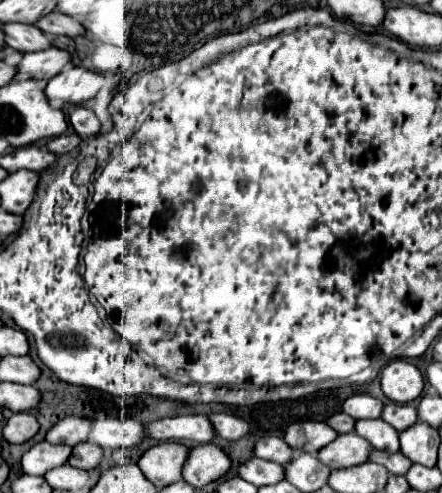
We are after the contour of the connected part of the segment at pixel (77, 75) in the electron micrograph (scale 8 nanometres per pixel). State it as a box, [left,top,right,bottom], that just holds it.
[45,66,103,108]

